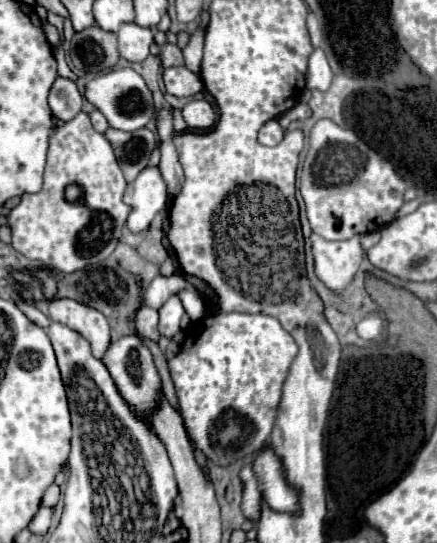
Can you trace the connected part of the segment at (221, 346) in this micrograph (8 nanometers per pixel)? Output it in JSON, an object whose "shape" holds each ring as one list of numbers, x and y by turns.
{"shape":[[220,311,198,321,168,367,184,425,210,461,228,465,254,455,268,441,282,397,282,383,296,351,292,335,280,327,278,319,268,315]]}

